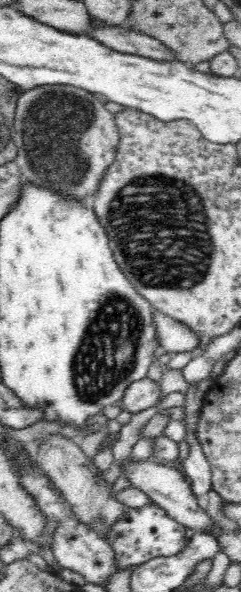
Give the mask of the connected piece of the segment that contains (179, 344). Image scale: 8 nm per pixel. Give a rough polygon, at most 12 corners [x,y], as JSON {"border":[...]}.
{"border":[[154,309],[160,352],[197,350],[199,337],[187,325]]}

